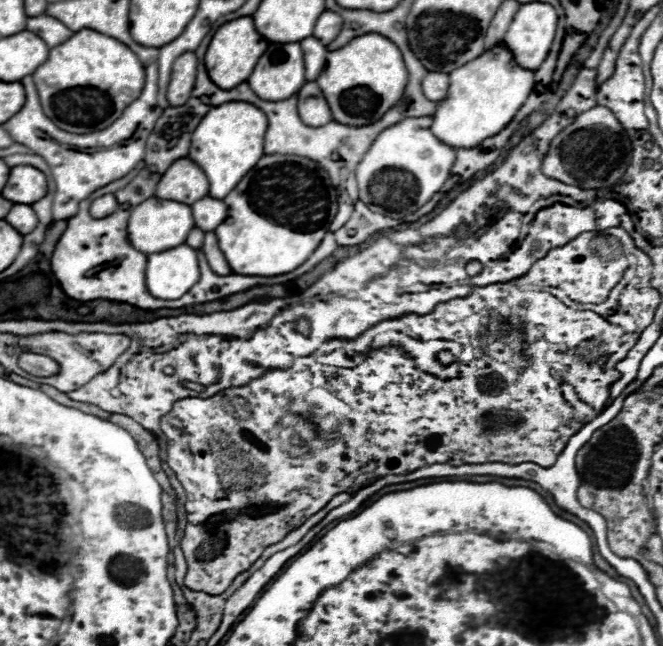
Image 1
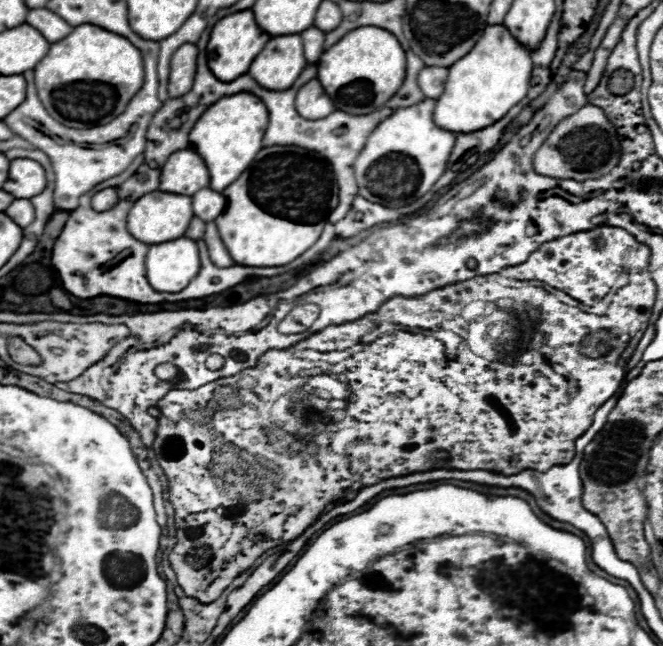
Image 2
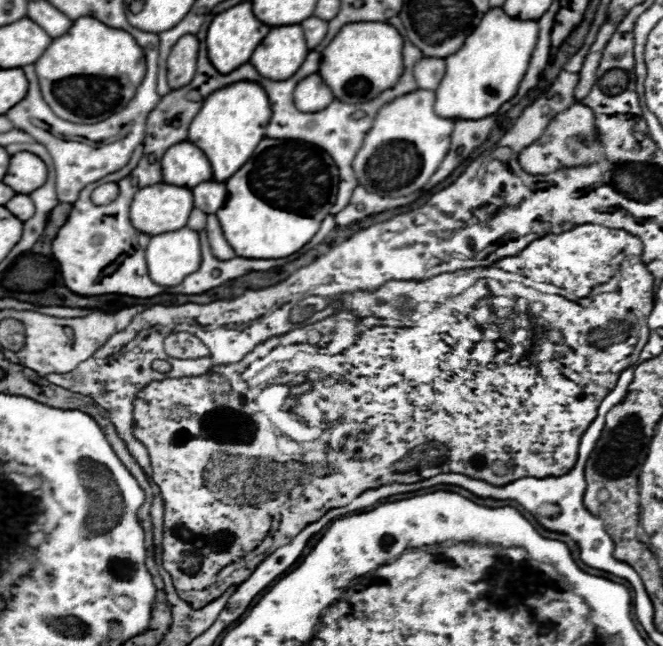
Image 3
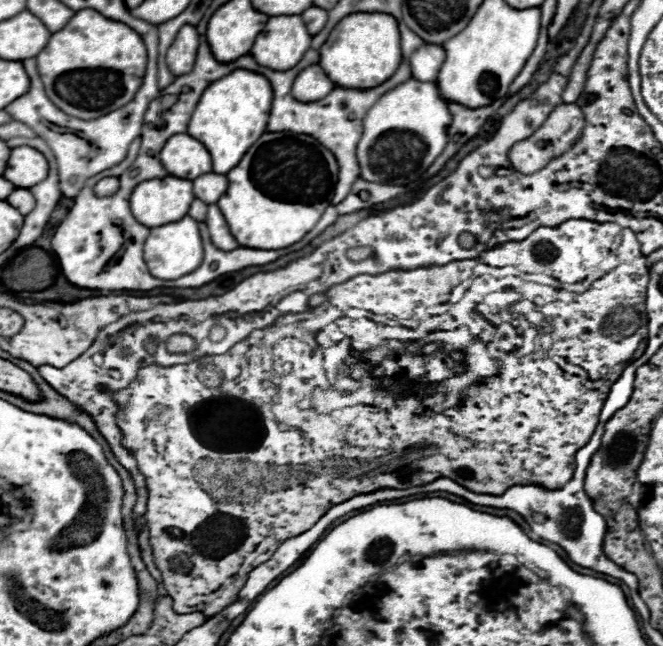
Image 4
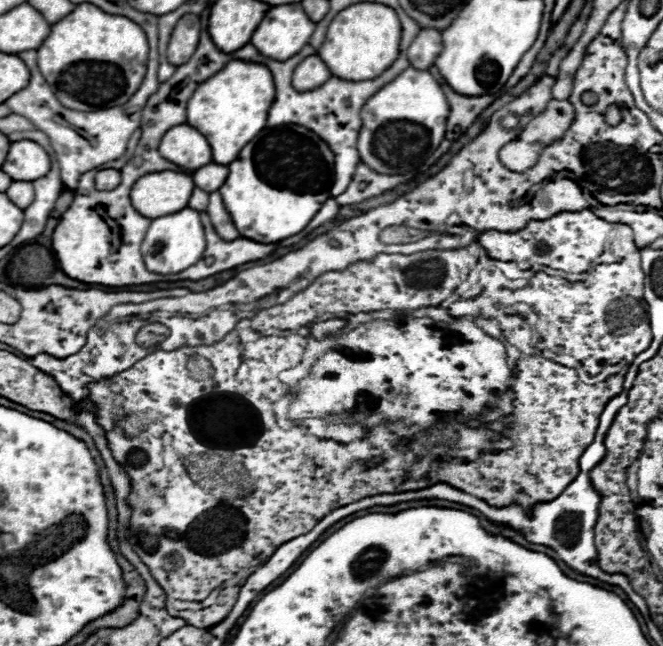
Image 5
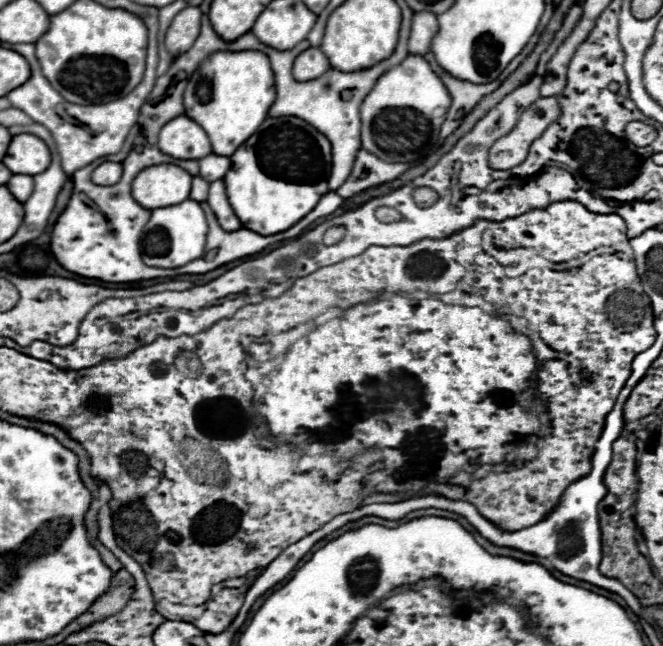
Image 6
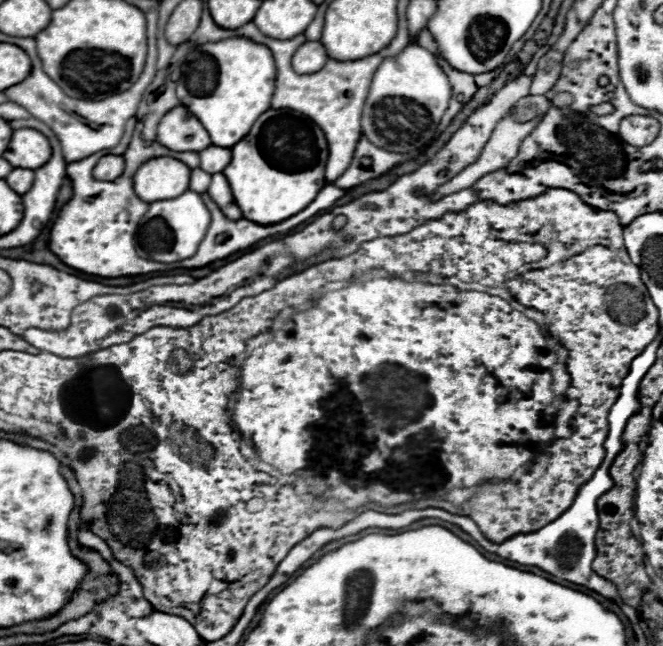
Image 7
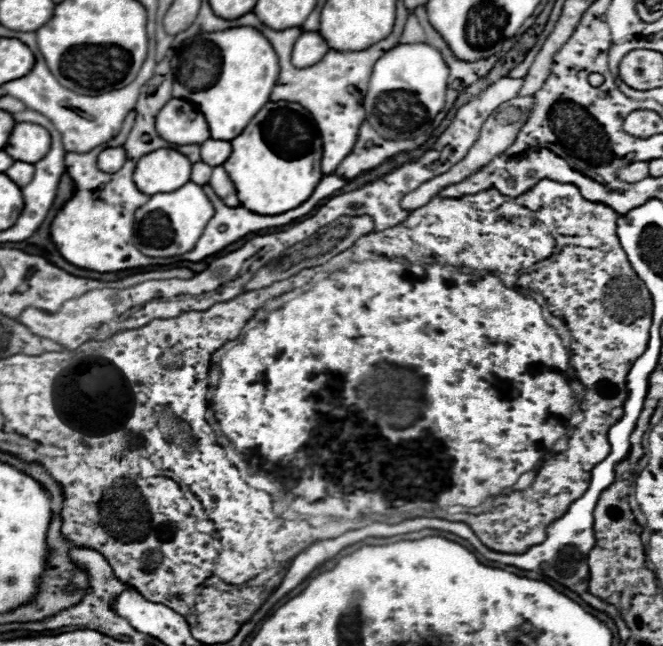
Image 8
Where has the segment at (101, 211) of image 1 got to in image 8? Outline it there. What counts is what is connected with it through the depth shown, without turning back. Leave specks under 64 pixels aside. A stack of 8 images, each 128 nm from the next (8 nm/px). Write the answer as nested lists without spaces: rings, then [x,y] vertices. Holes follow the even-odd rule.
[[[122,146],[118,148],[106,148],[98,154],[98,168],[102,172],[118,172],[122,164],[126,162],[126,150]]]

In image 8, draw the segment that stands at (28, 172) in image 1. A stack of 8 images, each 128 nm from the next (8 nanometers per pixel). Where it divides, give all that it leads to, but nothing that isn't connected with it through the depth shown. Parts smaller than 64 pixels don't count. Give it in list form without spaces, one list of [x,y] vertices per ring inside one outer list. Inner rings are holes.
[[[18,122],[14,126],[14,134],[10,134],[10,142],[6,142],[6,154],[14,160],[36,164],[50,150],[50,132],[32,122]]]

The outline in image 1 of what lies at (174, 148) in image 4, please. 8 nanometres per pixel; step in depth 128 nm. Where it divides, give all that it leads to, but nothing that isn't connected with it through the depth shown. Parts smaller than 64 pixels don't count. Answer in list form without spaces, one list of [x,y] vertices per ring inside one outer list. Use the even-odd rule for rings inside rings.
[[[188,156],[180,158],[162,174],[156,194],[162,200],[176,200],[184,204],[194,204],[202,196],[208,194],[208,178],[202,168],[196,166]]]

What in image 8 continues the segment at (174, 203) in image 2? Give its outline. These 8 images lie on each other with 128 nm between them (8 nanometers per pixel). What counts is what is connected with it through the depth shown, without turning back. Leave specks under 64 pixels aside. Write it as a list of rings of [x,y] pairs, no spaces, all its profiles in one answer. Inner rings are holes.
[[[154,150],[138,160],[134,168],[134,182],[144,194],[172,192],[190,180],[192,162],[178,150]]]

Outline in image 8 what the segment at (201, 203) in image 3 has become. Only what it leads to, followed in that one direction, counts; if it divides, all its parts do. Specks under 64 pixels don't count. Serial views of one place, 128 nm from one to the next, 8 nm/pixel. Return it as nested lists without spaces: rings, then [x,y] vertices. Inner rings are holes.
[[[208,138],[206,142],[202,142],[200,152],[202,152],[202,162],[206,162],[210,166],[220,166],[228,160],[232,146],[230,146],[230,142],[214,142],[212,138]]]

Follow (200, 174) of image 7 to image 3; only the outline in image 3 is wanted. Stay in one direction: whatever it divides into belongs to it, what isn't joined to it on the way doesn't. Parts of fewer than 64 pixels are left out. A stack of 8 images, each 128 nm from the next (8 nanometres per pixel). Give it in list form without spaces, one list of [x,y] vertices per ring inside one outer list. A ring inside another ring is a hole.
[[[192,210],[190,212],[190,218],[188,218],[188,226],[192,230],[202,230],[206,226],[206,214],[202,214],[202,210]]]

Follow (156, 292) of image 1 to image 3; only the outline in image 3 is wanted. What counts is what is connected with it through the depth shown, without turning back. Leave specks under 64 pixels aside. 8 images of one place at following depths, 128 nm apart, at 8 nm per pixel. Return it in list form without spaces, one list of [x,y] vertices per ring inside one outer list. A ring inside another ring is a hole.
[[[188,226],[176,232],[152,236],[146,246],[146,262],[150,278],[160,286],[176,286],[188,274],[200,268],[198,232]]]

